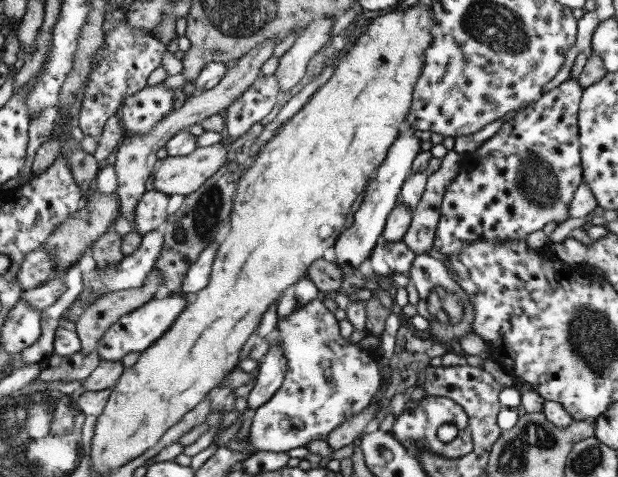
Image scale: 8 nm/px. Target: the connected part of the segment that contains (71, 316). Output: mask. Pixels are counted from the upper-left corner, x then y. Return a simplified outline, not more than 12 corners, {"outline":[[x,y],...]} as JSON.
{"outline":[[163,228],[117,267],[83,275],[85,288],[61,324],[74,328],[109,292],[145,286],[163,256]]}

